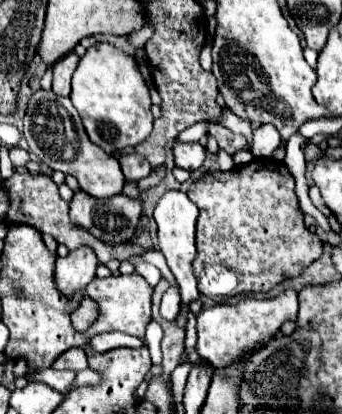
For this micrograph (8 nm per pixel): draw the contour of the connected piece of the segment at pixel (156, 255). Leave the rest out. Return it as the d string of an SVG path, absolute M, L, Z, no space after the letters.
M149 251L143 254L143 256L130 258L129 262L132 263L133 265L142 262L151 263L154 266L157 266L157 268L161 272L161 275L170 283L170 285L173 285L175 283L175 277L173 276L171 270L167 266L165 257L161 252Z

